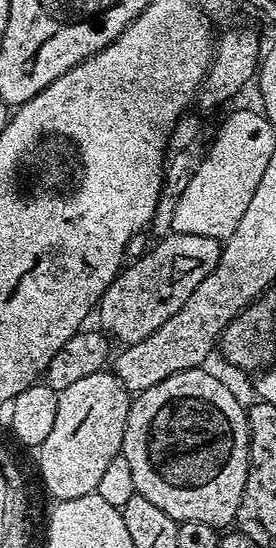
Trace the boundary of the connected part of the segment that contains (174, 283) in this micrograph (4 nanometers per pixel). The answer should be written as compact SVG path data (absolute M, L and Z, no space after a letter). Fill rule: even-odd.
M169 233L166 239L159 240L142 259L135 260L130 267L128 264L117 276L117 280L103 293L99 304L100 330L116 342L118 339L118 344L121 345L138 343L143 341L143 337L151 337L151 333L155 333L155 329L159 329L163 321L175 317L175 313L183 309L187 297L191 297L195 289L199 289L199 281L203 281L203 277L207 277L207 273L215 269L221 256L221 248L222 244L211 237L199 237L191 233Z

